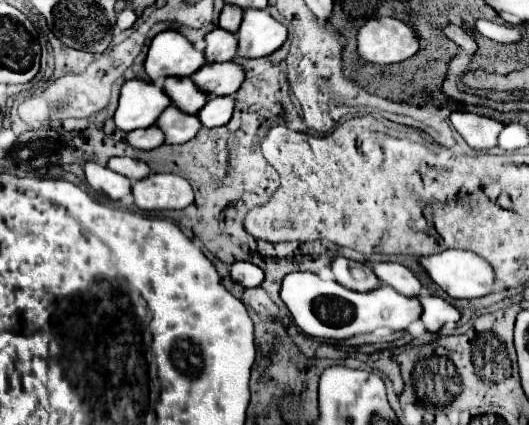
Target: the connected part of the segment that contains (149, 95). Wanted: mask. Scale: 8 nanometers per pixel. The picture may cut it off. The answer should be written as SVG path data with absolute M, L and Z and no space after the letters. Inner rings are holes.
M130 79L122 85L120 101L114 113L114 123L122 131L154 125L156 117L170 105L162 87Z

